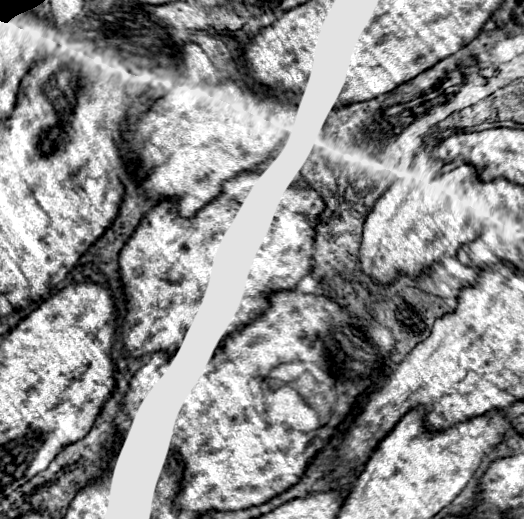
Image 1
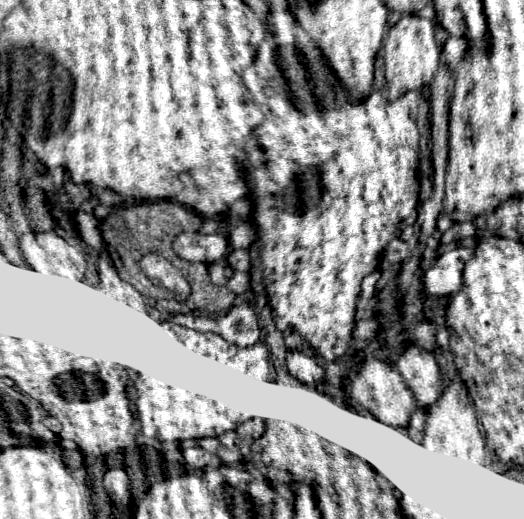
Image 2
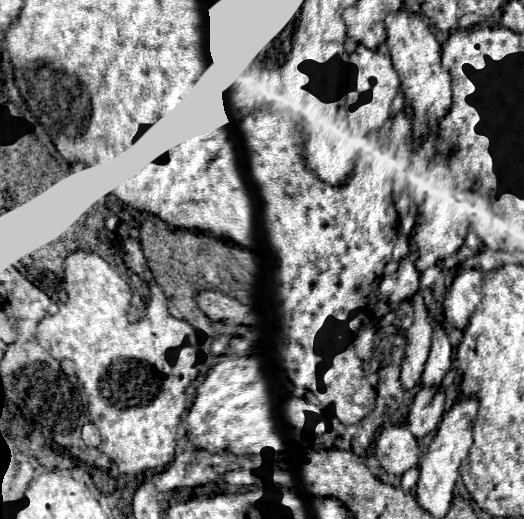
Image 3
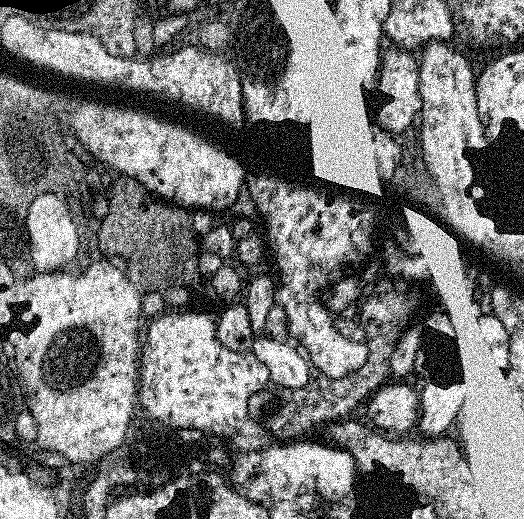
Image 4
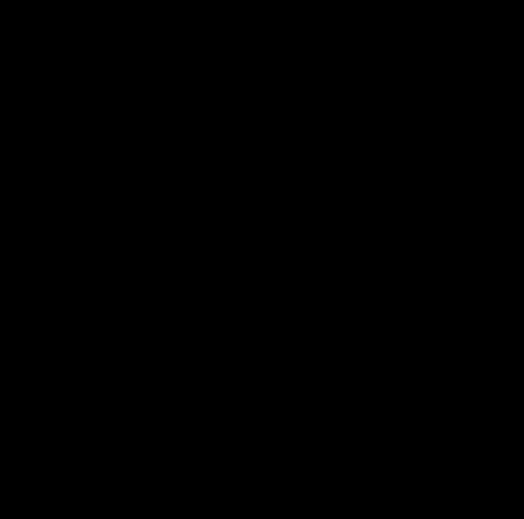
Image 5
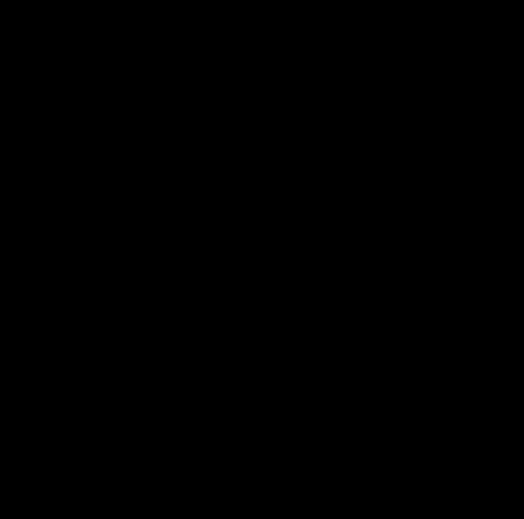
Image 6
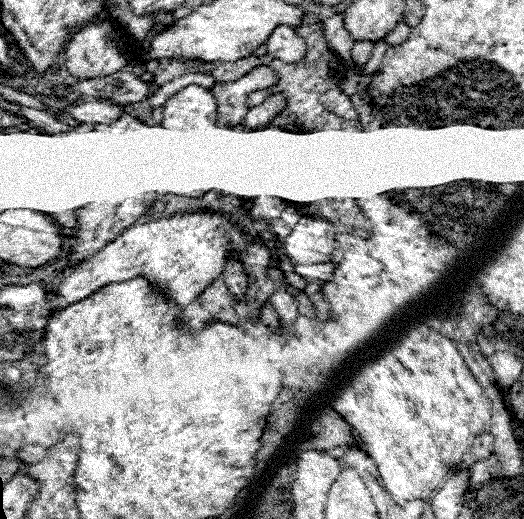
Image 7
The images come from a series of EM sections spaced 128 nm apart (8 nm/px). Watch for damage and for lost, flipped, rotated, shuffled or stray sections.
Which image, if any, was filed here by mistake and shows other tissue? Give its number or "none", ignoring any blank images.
1

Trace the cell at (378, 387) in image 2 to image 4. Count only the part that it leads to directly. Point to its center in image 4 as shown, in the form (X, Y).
(393, 407)

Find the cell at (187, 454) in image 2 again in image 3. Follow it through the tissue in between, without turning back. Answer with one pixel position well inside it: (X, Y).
(236, 478)

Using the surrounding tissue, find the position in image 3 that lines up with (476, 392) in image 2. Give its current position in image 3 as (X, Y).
(462, 449)

